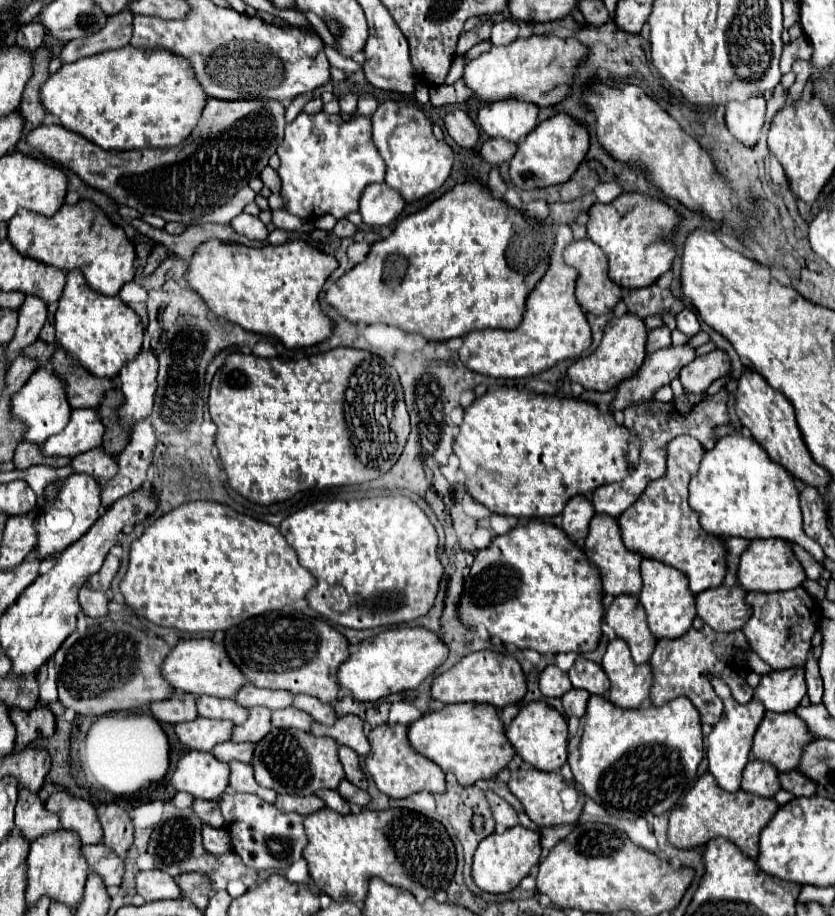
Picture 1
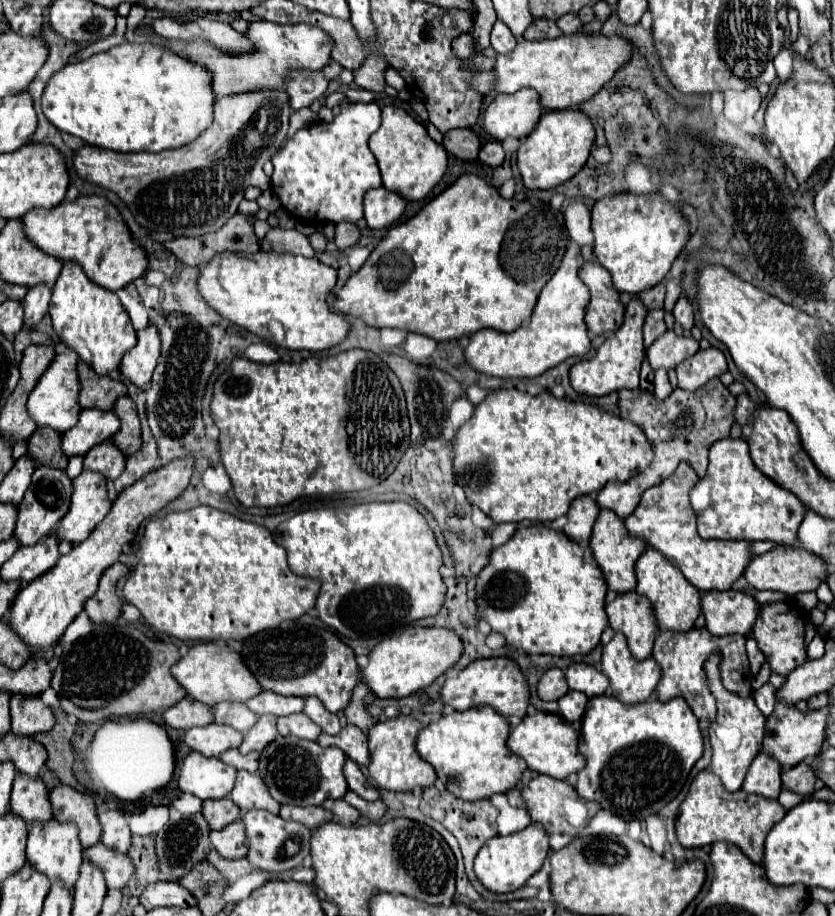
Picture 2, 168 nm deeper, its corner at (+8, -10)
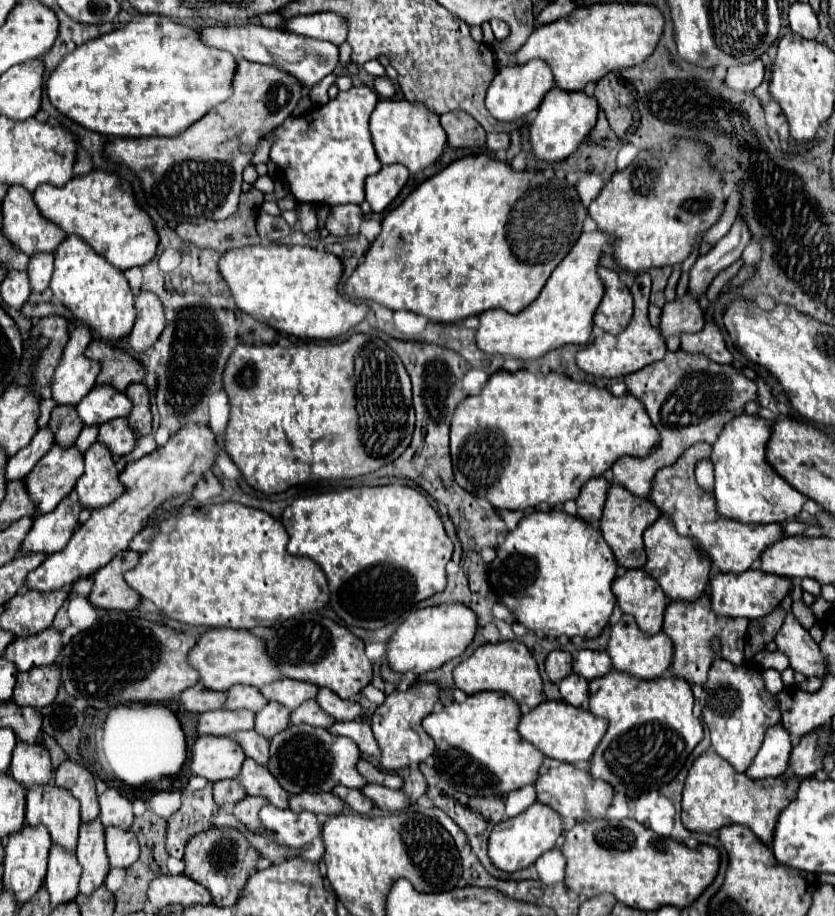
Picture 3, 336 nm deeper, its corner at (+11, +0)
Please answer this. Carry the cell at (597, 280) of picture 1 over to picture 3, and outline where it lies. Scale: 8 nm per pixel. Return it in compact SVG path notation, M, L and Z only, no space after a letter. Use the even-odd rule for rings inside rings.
M599 268L599 276L605 282L605 296L595 312L595 326L609 334L619 334L633 316L633 296L617 272Z

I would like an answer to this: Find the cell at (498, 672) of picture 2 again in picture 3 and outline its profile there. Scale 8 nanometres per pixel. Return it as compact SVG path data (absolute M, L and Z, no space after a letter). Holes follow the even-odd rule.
M497 642L497 644L483 644L479 646L471 658L461 662L453 670L455 686L461 688L465 694L475 694L483 690L499 690L511 694L521 706L535 708L543 700L543 680L539 676L539 668L531 652L523 642Z

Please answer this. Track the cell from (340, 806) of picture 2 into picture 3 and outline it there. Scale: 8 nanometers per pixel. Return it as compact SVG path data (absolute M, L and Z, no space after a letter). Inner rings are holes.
M335 786L333 792L335 792L345 804L349 804L355 812L359 812L359 814L369 814L369 812L375 808L373 802L369 802L369 798L365 798L365 794L361 794L361 790L345 788L345 786Z

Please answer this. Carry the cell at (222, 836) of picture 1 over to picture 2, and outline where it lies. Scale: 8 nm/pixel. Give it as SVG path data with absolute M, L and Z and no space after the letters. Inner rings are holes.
M240 820L228 824L224 830L212 830L210 832L210 842L214 850L228 858L228 860L238 860L246 856L246 844L244 844L244 824Z

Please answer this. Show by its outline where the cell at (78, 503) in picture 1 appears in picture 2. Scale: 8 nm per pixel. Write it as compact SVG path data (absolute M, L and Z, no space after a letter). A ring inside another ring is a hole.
M82 472L76 480L72 480L74 492L70 510L60 520L60 526L52 532L52 536L62 542L68 540L70 544L84 542L92 528L102 522L102 518L110 512L108 488L106 478L98 472Z

